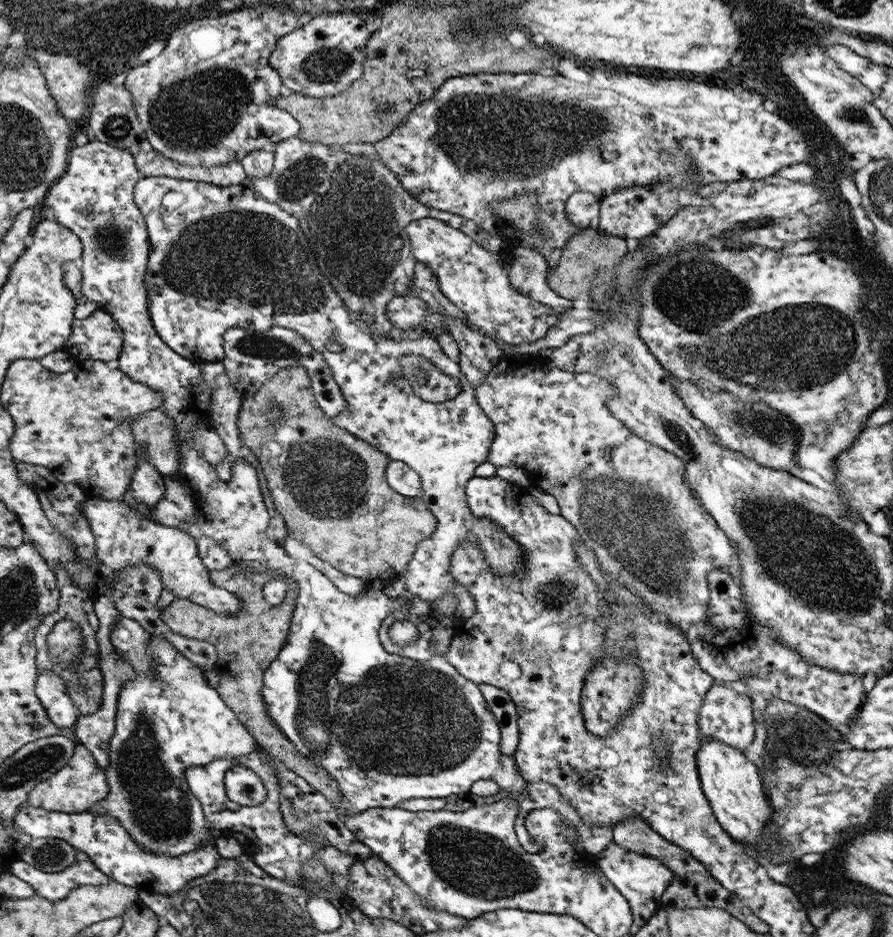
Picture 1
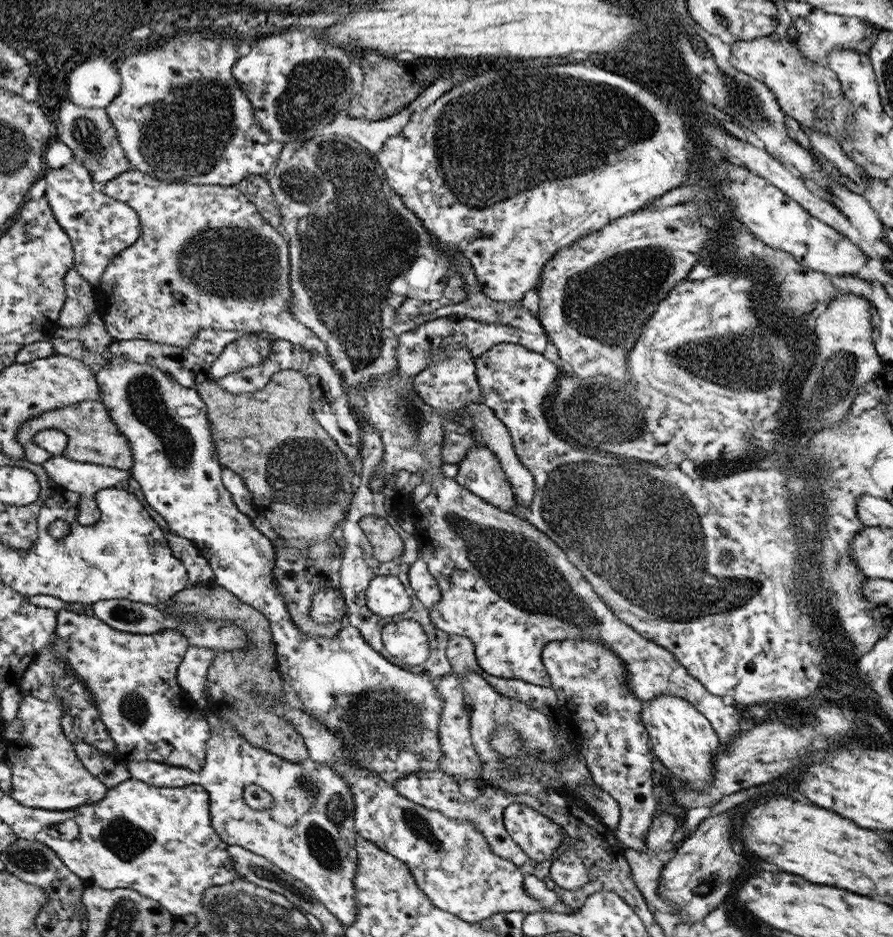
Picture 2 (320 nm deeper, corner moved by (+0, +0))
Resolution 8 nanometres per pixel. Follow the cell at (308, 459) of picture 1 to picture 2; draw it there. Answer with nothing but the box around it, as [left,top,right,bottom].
[195,370,354,545]

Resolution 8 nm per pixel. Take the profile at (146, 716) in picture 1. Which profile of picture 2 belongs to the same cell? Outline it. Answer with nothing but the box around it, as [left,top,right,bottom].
[52,611,211,771]

